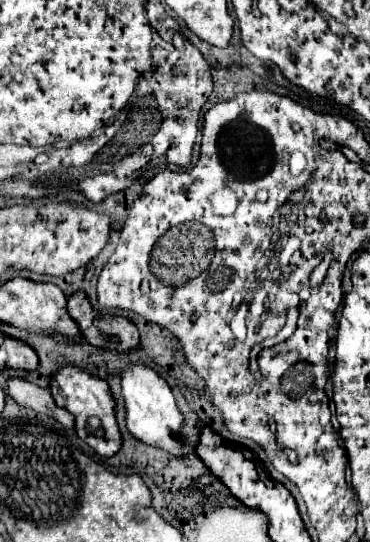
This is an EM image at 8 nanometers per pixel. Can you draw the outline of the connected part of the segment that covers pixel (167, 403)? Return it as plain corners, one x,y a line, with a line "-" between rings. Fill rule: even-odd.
142,361
132,363
122,369
120,373
120,387
122,387
122,397
124,397
124,409
126,409
126,425
128,431
138,437
140,441
162,447
164,451
172,455
180,455
180,443
178,443
178,429
182,425
182,413
176,405
176,399
172,395
170,385
148,365

